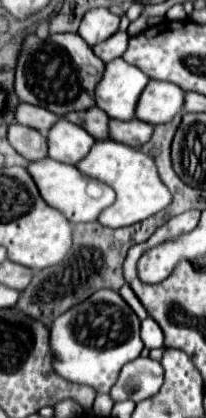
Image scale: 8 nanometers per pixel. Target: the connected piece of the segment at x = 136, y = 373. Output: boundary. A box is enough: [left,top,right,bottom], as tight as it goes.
[111,358,163,402]

